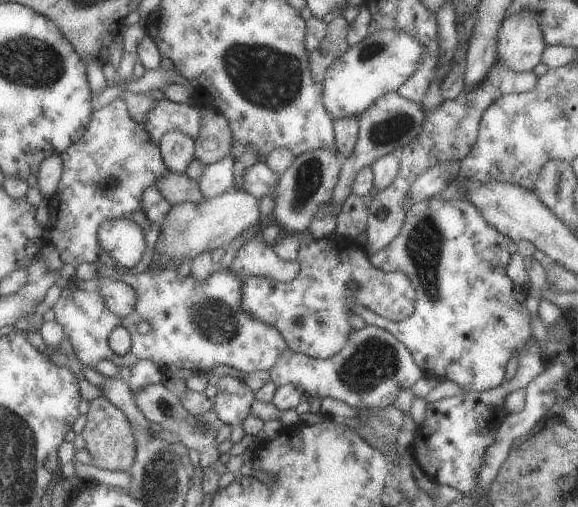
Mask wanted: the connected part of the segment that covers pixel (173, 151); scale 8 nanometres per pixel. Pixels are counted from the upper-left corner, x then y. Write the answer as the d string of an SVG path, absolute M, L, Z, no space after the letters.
M168 131L156 142L161 160L169 172L182 173L194 159L193 139L176 131Z

